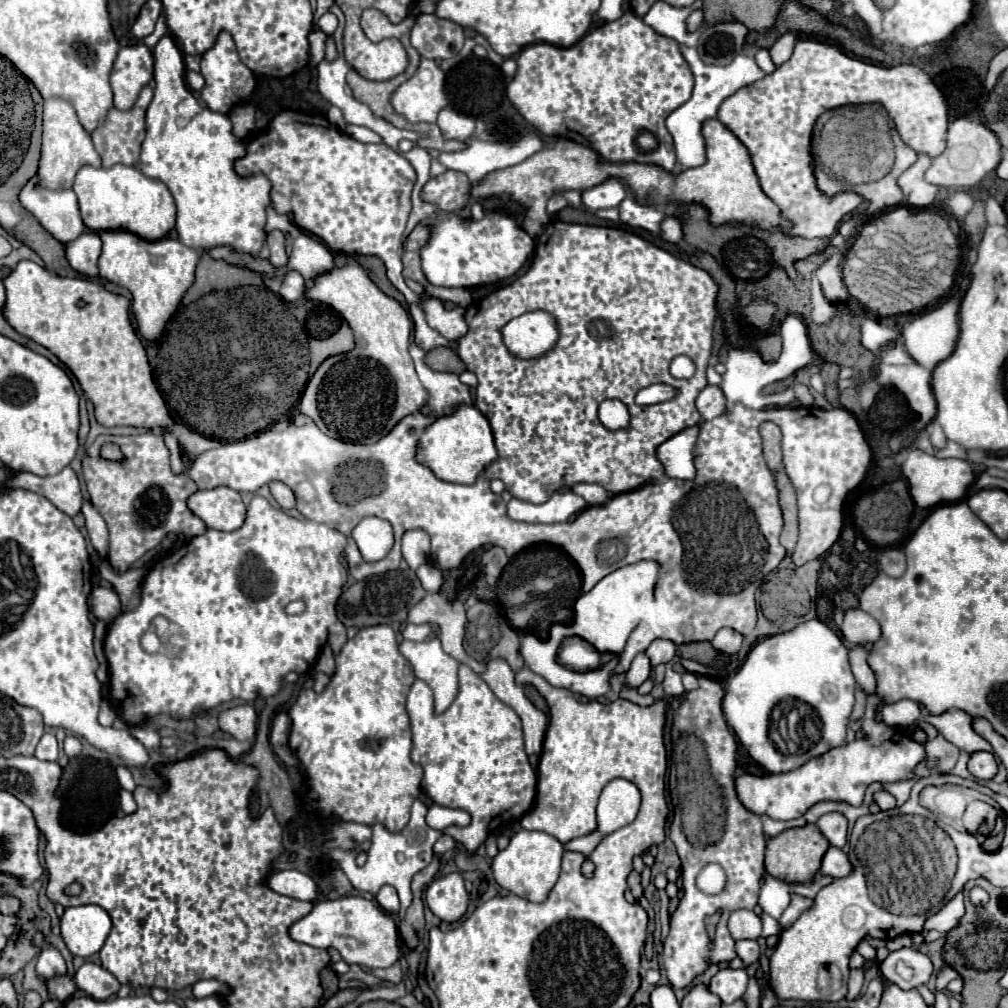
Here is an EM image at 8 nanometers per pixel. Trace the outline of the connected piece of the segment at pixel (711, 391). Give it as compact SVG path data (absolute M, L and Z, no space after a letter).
M706 385L696 399L696 409L700 411L704 421L710 421L722 415L726 409L724 405L726 405L726 397L722 395L722 389L716 385Z

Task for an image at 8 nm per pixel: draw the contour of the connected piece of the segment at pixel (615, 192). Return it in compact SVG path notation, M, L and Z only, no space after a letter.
M608 177L600 185L586 189L582 193L582 203L590 211L598 211L598 209L608 209L608 207L618 207L624 197L626 197L624 181L616 177Z

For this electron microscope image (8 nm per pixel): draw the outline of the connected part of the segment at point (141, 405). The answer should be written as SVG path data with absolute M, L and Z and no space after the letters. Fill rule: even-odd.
M20 261L16 269L4 279L6 287L6 303L2 309L4 319L22 335L32 341L44 345L52 351L78 379L82 391L96 407L96 419L106 425L130 425L130 427L148 427L162 429L166 425L174 425L168 415L166 403L152 379L152 369L148 365L148 357L140 337L136 335L130 321L130 301L124 295L116 295L108 291L104 285L82 279L82 277L60 277L48 271L46 267L34 261ZM78 301L86 301L86 307L78 307Z

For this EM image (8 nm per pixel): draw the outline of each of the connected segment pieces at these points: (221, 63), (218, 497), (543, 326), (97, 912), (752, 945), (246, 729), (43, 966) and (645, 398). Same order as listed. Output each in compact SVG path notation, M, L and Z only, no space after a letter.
M222 31L218 35L218 41L214 43L212 49L208 49L204 55L202 55L202 77L204 77L204 87L202 87L202 101L208 105L208 109L212 111L218 111L218 113L230 113L236 105L244 103L250 99L250 95L254 93L256 89L256 77L254 73L240 61L238 57L238 51L236 51L236 45L234 45L234 39L230 33Z
M228 487L204 489L188 499L188 507L210 529L238 531L246 519L246 505L238 491Z
M530 311L514 317L502 327L506 349L518 359L538 359L556 347L558 323L548 311Z
M98 905L68 907L62 915L62 939L72 955L90 957L98 953L110 933L112 921Z
M750 939L736 941L736 953L742 959L744 967L750 967L750 965L758 963L758 959L760 959L760 947L756 941L750 941Z
M248 703L224 711L220 715L218 723L220 723L222 731L230 733L232 737L236 737L240 741L254 739L254 735L256 735L256 711Z
M38 931L34 935L32 943L42 943L40 955L38 955L38 961L36 961L36 971L38 971L40 979L48 981L54 975L66 975L66 961L62 957L62 953L52 943L46 941L42 931Z
M652 385L640 391L640 405L656 405L662 401L662 385Z

